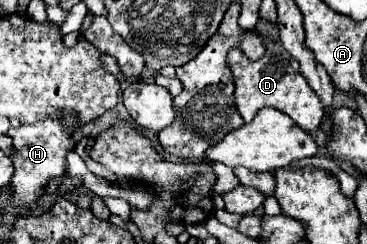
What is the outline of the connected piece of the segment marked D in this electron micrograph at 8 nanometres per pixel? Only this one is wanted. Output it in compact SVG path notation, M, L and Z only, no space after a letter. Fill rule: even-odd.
M232 50L228 54L226 64L230 66L234 76L234 88L236 88L234 102L244 122L250 122L258 110L268 106L288 114L306 132L320 128L324 118L324 104L320 102L318 94L308 86L308 82L300 74L288 74L286 68L274 60L274 56L266 54L260 60L252 62L252 60L246 60L244 54L240 54L240 50Z

